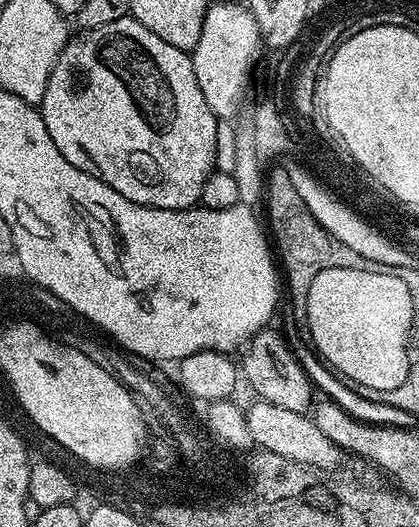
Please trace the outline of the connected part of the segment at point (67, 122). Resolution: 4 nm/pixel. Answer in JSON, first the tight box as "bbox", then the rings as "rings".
{"bbox":[38,17,218,209],"rings":[[[131,17],[110,21],[110,25],[98,29],[81,30],[79,34],[69,38],[58,61],[54,61],[46,93],[38,104],[46,133],[58,145],[58,153],[70,165],[98,177],[138,205],[158,209],[197,206],[202,185],[206,185],[206,177],[217,166],[218,120],[206,105],[202,89],[198,89],[191,54],[170,45],[170,41],[162,41],[158,33],[150,33],[146,25]]]}

